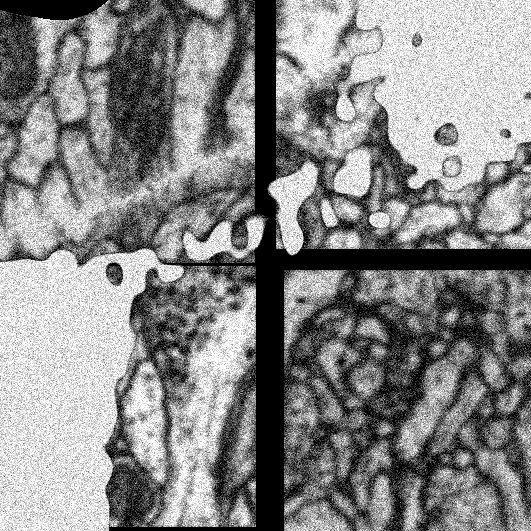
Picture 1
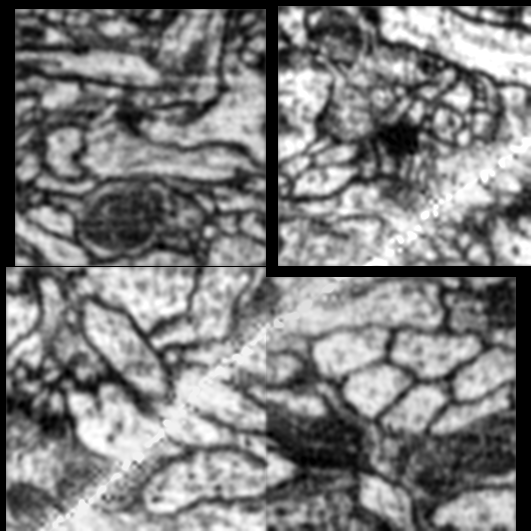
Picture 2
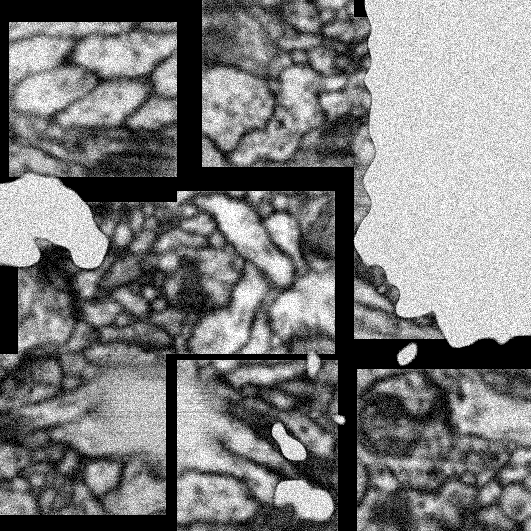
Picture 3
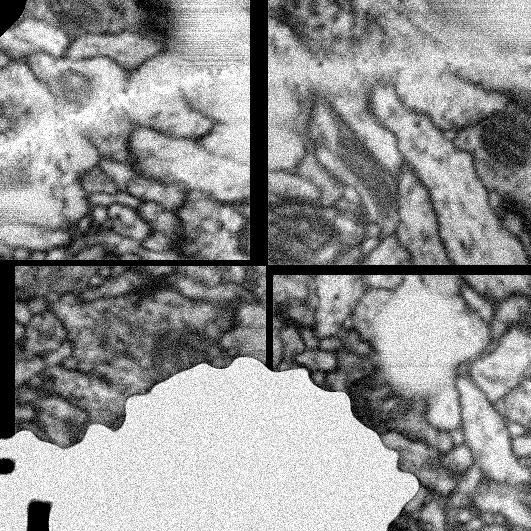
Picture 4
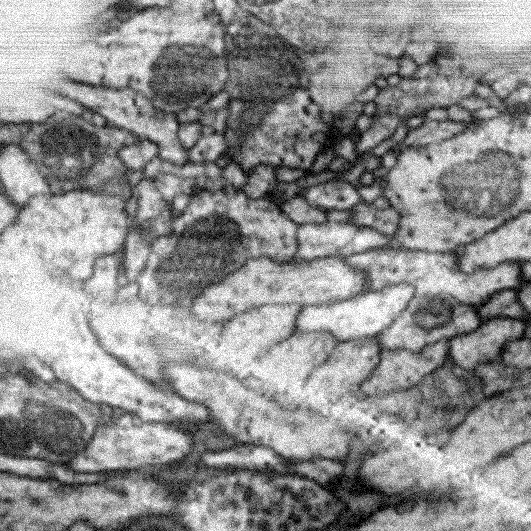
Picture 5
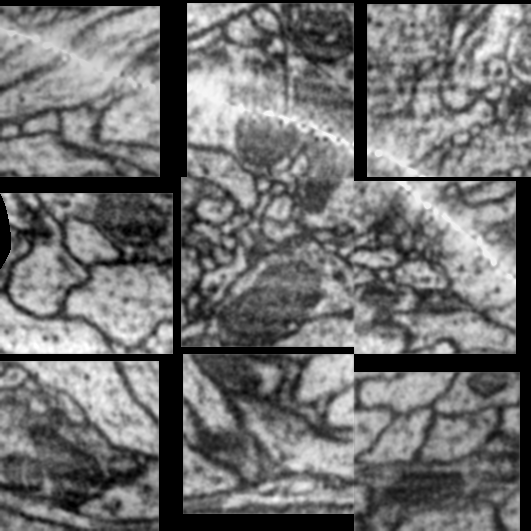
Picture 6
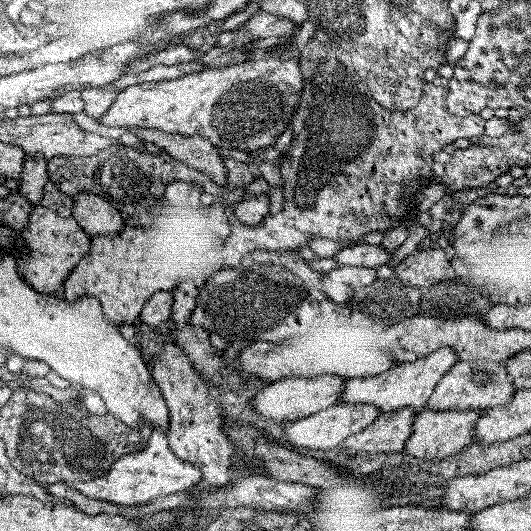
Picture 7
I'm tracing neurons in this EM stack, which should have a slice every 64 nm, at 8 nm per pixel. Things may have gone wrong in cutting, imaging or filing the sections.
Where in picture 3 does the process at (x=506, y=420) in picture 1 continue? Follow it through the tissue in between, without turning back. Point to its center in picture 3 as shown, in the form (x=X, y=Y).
(x=101, y=314)

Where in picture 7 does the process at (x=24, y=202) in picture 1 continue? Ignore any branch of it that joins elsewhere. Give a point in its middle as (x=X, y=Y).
(x=286, y=401)

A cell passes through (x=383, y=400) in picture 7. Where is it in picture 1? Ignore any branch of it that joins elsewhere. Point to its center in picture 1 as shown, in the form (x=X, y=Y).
(x=39, y=133)

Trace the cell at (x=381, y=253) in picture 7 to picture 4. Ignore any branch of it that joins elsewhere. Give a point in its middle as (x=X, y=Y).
(x=126, y=221)

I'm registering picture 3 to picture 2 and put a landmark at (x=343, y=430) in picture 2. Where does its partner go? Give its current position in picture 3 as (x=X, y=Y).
(x=17, y=119)

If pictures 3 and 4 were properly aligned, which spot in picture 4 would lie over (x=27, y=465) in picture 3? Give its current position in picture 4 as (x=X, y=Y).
(x=470, y=530)

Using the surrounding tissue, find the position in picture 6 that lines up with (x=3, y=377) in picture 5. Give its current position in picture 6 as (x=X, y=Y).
(x=29, y=414)

